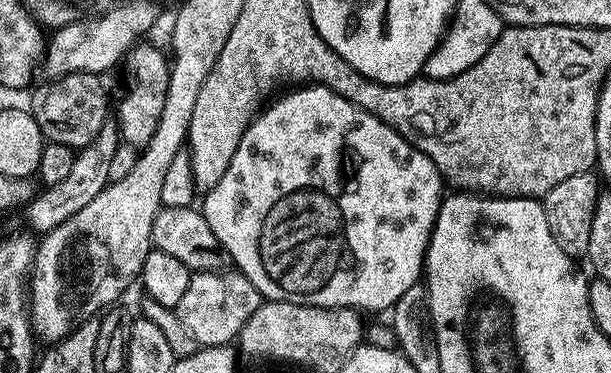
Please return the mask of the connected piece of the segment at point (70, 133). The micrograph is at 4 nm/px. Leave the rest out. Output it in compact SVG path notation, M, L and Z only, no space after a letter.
M70 73L51 80L52 84L40 95L34 106L34 114L49 143L61 143L73 149L83 149L91 145L98 133L109 122L108 95L104 92L105 80L99 75Z

